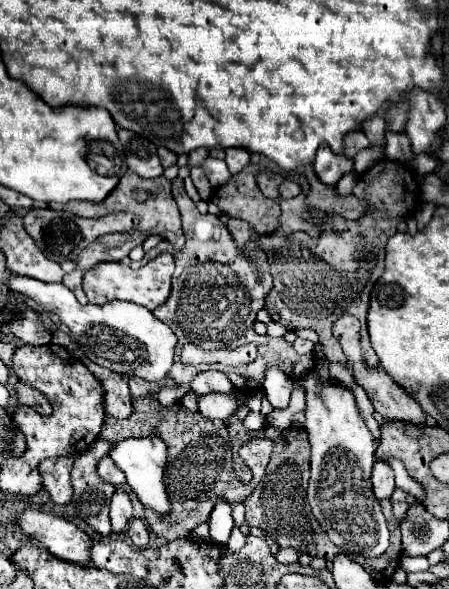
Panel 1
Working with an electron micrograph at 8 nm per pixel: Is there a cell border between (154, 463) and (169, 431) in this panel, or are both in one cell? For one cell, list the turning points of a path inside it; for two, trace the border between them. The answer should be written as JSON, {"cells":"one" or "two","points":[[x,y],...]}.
{"cells":"two","points":[[122,440],[153,436],[158,436],[164,440],[167,447],[164,485],[169,500]]}

